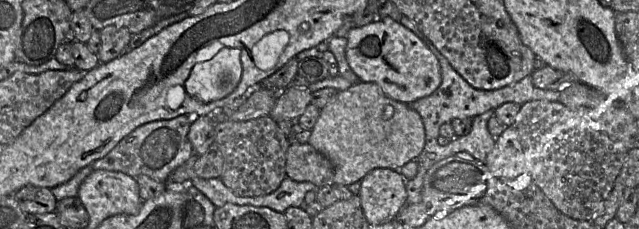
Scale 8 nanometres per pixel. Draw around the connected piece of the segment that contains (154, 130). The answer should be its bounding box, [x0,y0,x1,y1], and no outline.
[51,114,197,201]

